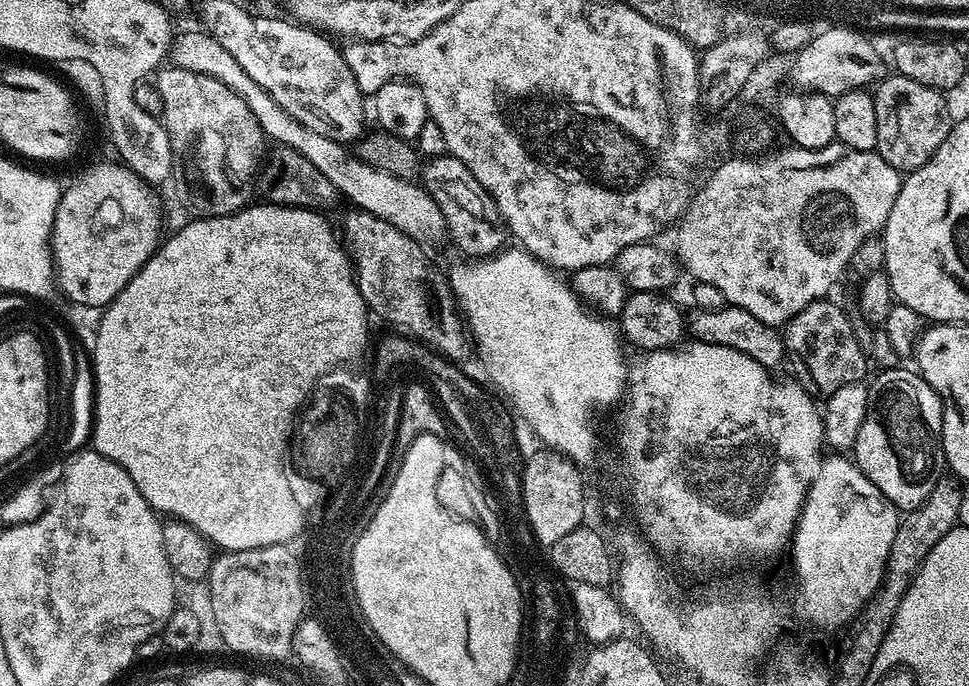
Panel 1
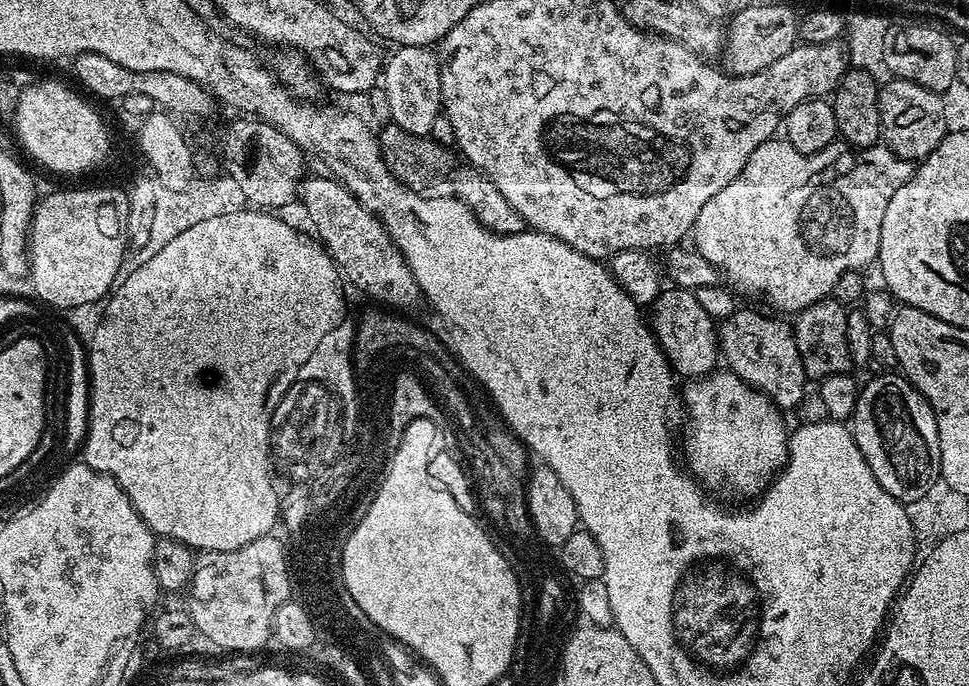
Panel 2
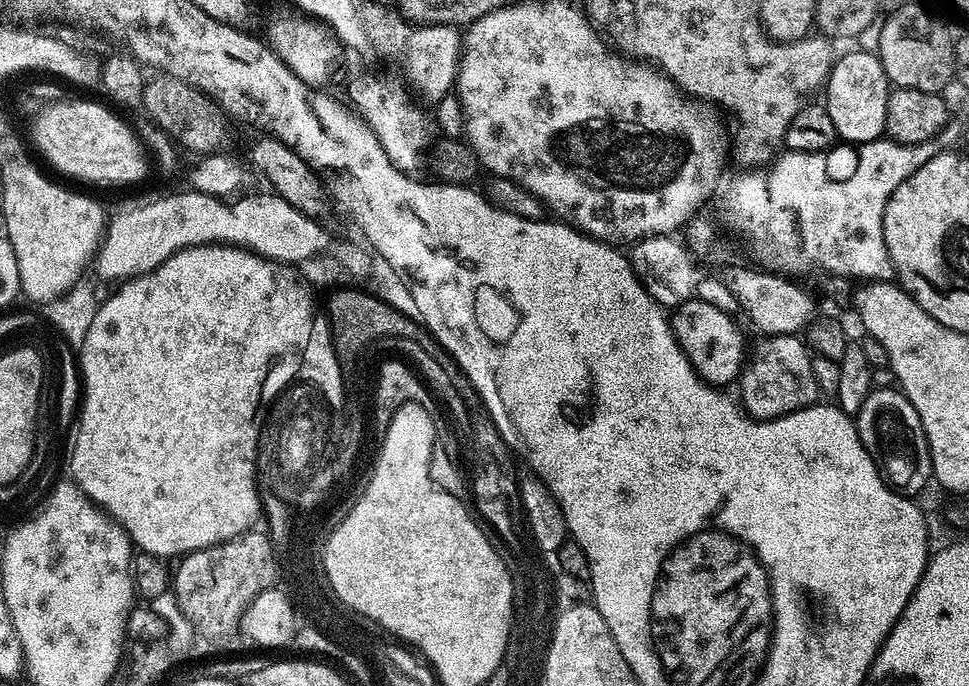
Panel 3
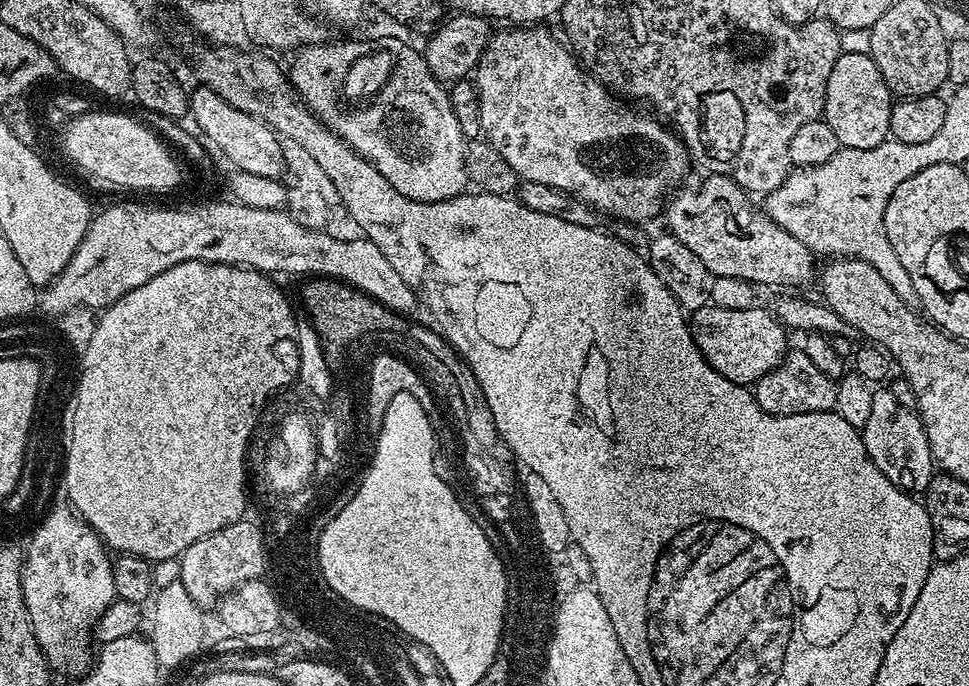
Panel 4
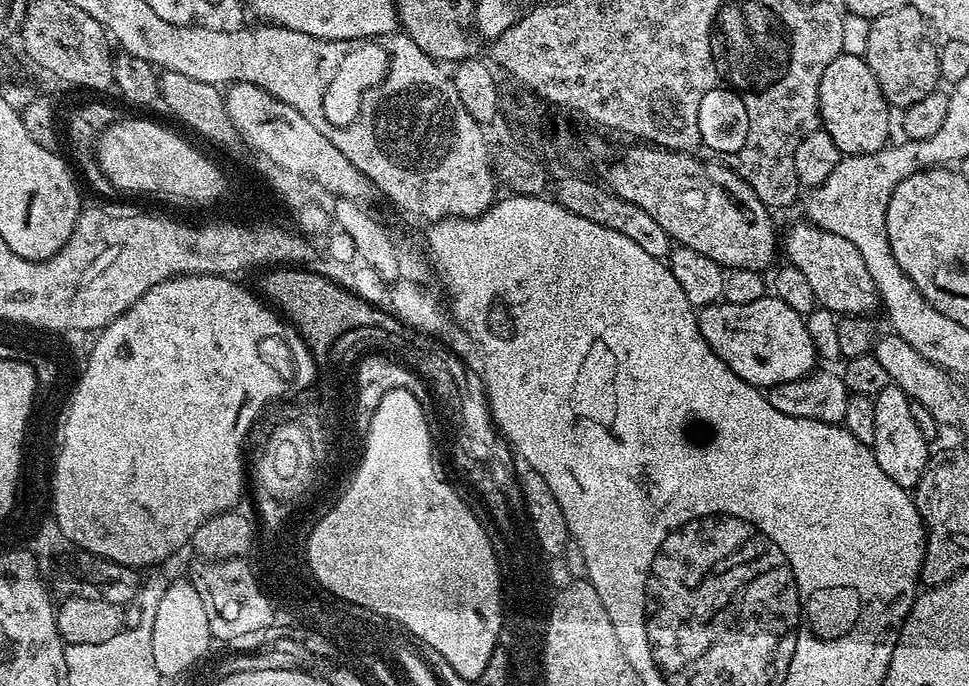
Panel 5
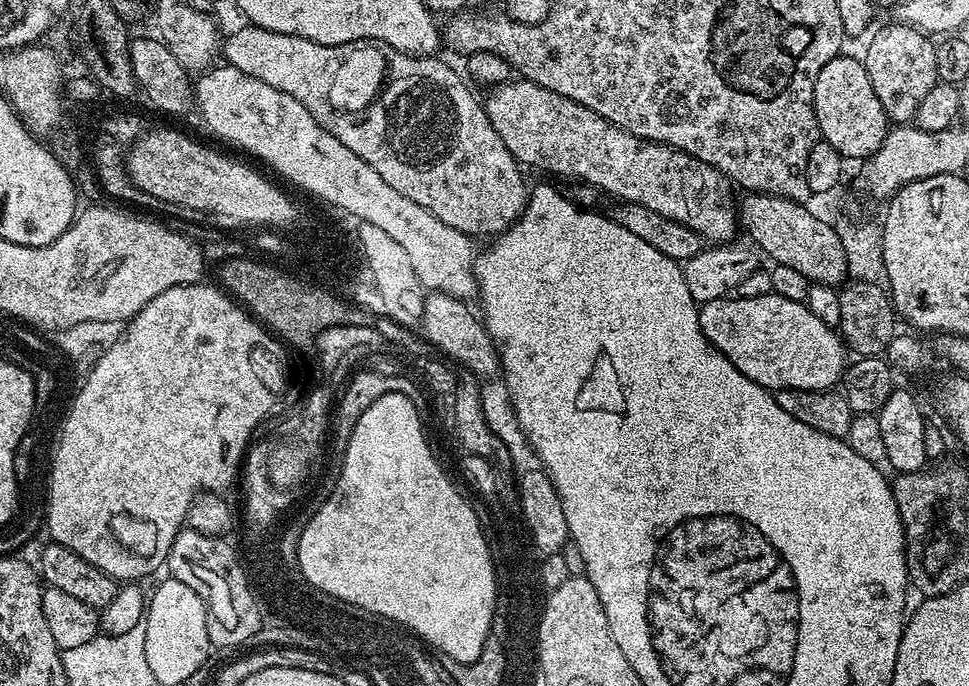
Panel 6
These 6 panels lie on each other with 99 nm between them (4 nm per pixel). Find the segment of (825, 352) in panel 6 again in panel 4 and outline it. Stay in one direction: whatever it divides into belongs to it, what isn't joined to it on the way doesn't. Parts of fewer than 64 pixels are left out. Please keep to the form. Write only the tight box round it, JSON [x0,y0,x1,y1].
[690,302,790,385]

